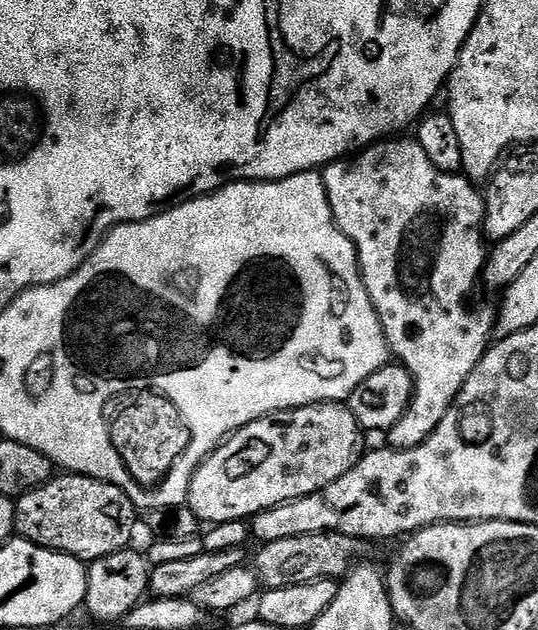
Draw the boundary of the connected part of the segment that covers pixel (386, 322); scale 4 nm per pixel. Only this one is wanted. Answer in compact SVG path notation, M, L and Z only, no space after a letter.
M401 139L378 141L348 159L324 166L323 176L333 219L343 231L343 235L347 235L347 239L351 239L351 243L357 249L357 262L361 264L361 278L367 287L367 295L371 295L371 303L379 315L379 323L383 327L383 335L389 344L389 352L400 364L404 365L407 372L413 377L413 398L403 419L399 419L399 423L395 423L395 427L389 429L387 445L390 449L414 449L433 434L435 427L439 427L439 423L443 423L443 415L447 415L447 411L451 411L451 407L457 402L461 388L467 383L471 371L475 371L475 367L481 362L485 352L489 350L497 328L497 309L489 305L481 305L478 309L472 309L469 306L469 296L472 295L473 288L482 280L487 260L487 238L483 232L485 198L482 190L461 173L439 171L439 167L435 167L431 163L431 159L427 159L423 147L415 139L397 140Z

